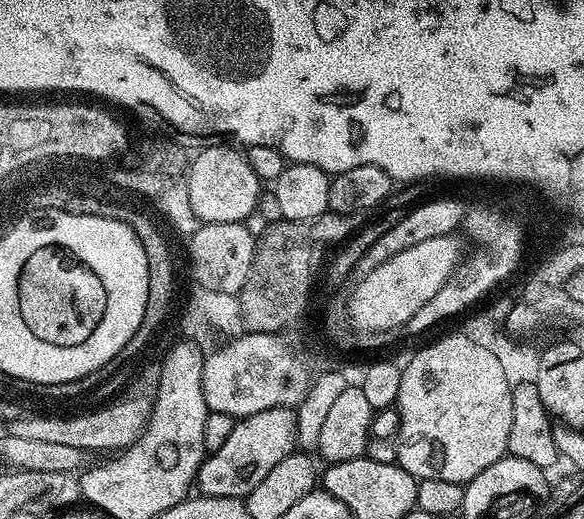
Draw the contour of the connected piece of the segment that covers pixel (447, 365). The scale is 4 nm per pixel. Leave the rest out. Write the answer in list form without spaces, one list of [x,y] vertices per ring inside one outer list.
[[[461,331],[449,337],[440,337],[420,349],[408,365],[403,366],[402,387],[398,387],[398,437],[400,446],[395,460],[410,476],[421,481],[446,479],[464,485],[473,481],[490,463],[505,456],[510,439],[510,395],[512,386],[506,381],[505,372],[494,352],[486,351],[481,344],[466,339]]]

